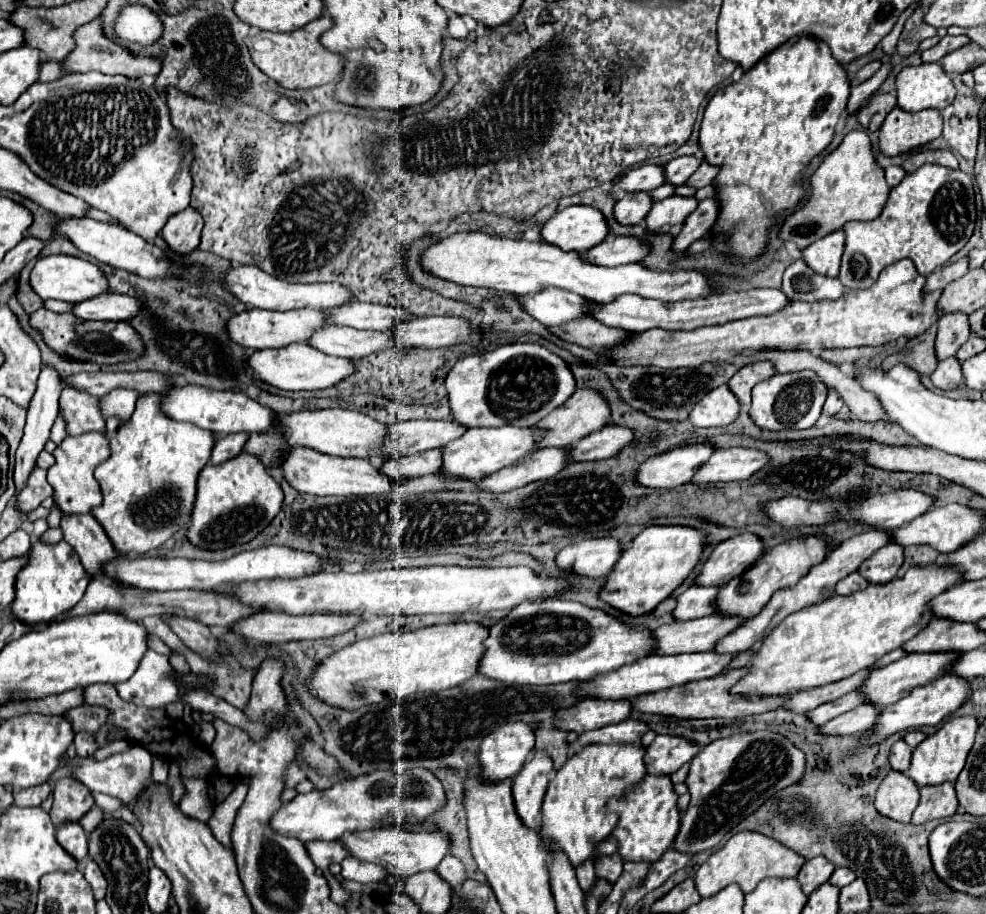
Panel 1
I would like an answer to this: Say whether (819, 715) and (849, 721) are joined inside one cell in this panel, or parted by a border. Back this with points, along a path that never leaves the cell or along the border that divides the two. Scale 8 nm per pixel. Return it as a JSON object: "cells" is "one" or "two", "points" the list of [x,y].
{"cells":"two","points":[[821,725],[833,720],[836,716],[840,716],[840,714],[844,714],[844,712],[848,712],[848,710],[857,708],[860,704],[867,701]]}

